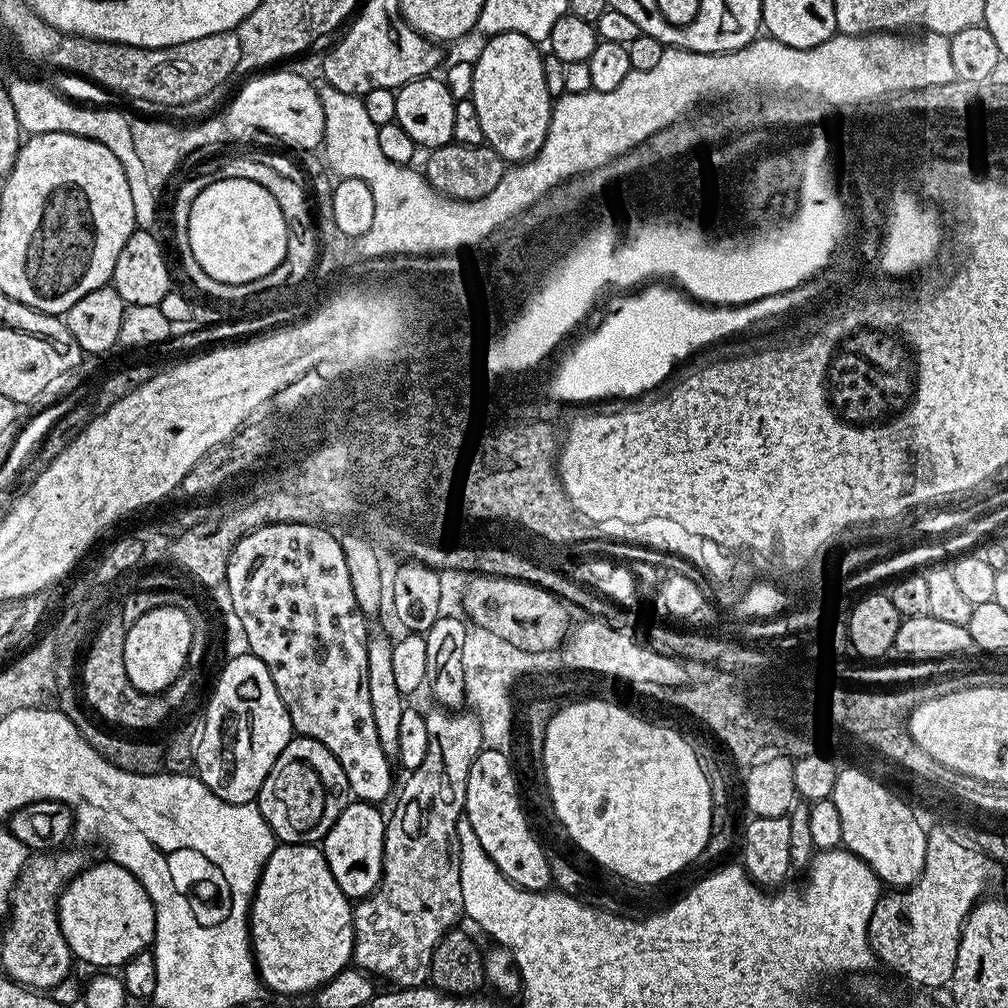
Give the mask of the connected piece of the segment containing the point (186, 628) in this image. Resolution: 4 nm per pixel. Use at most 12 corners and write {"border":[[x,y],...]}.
{"border":[[174,606],[124,632],[124,663],[139,692],[181,679],[192,623]]}

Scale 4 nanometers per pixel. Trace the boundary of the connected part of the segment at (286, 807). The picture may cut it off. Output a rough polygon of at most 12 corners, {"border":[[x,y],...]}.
{"border":[[293,735],[255,798],[281,844],[319,845],[349,802],[322,742]]}

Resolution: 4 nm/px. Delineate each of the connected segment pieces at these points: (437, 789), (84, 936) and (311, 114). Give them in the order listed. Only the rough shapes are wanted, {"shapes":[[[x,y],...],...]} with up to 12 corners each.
{"shapes":[[[468,710],[425,715],[426,758],[384,826],[352,964],[423,988],[464,916]],[[122,866],[85,867],[58,911],[73,957],[116,970],[156,938]],[[268,70],[245,79],[229,134],[257,128],[292,148],[319,149],[315,83]]]}

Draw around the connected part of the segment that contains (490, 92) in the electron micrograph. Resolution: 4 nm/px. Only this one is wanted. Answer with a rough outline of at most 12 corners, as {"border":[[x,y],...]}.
{"border":[[499,32],[471,99],[505,162],[538,155],[554,98],[537,41]]}

